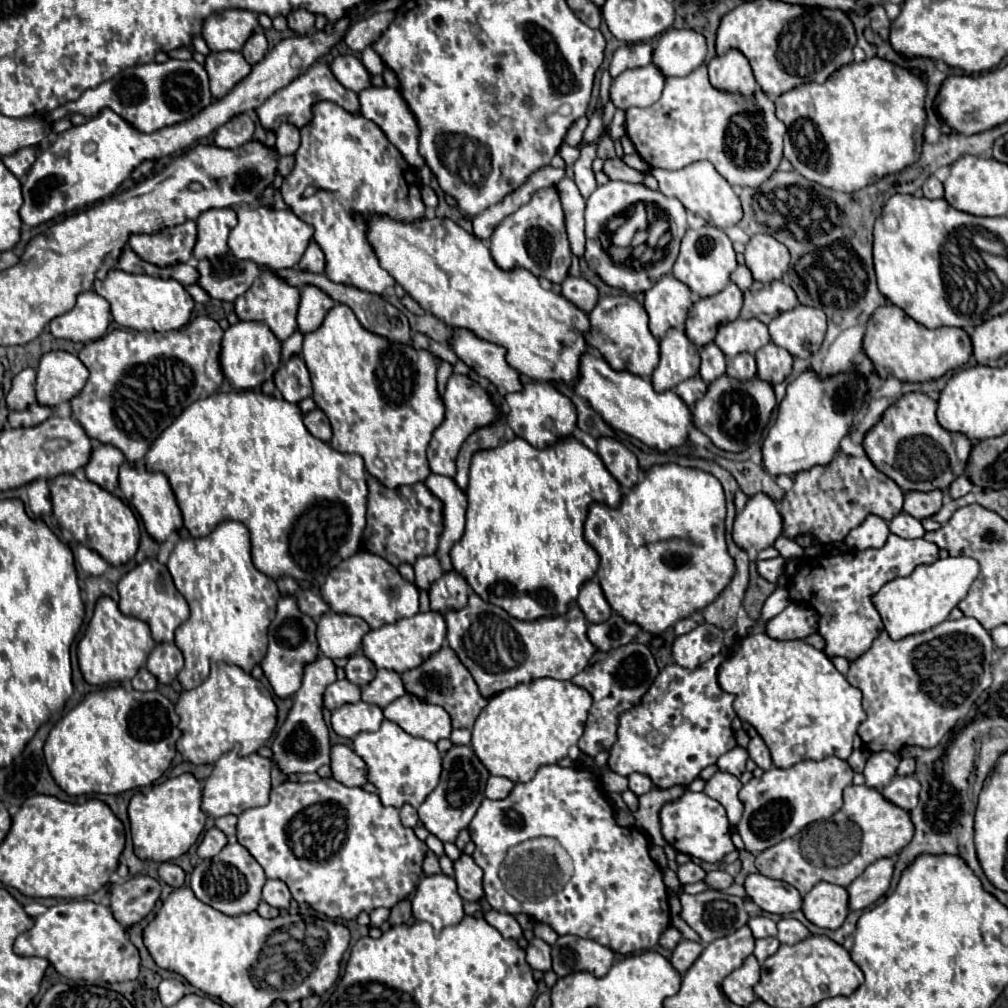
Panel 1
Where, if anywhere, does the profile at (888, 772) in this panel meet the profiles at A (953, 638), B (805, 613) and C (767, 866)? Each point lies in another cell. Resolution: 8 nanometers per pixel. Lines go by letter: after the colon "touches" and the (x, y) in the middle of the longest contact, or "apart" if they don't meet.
A: touches (885, 750)
B: apart
C: touches (872, 787)

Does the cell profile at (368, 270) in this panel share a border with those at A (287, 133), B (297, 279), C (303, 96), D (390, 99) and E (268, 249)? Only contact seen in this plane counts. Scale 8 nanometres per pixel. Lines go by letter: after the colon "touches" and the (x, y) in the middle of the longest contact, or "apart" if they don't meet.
A: touches (300, 141)
B: touches (354, 287)
C: touches (333, 103)
D: touches (387, 138)
E: touches (304, 221)

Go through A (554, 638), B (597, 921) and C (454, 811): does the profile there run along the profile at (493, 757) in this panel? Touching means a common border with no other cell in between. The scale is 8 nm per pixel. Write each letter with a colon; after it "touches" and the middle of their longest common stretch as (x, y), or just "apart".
A: touches (529, 682)
B: touches (535, 773)
C: touches (479, 760)

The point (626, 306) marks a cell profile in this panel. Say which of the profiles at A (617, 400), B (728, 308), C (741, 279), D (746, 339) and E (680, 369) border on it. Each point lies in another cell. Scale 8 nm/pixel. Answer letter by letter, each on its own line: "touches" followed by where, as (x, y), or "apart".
A: touches (617, 370)
B: apart
C: apart
D: apart
E: touches (658, 359)

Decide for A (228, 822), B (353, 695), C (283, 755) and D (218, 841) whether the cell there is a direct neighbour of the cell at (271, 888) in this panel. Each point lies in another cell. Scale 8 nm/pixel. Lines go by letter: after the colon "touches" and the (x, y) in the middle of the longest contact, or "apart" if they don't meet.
A: apart
B: apart
C: apart
D: apart

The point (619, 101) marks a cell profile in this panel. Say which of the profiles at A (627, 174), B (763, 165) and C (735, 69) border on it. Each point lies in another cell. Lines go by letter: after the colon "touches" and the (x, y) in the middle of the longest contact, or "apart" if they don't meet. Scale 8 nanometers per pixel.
A: apart
B: touches (653, 102)
C: apart

